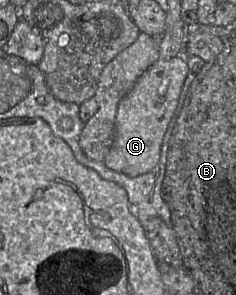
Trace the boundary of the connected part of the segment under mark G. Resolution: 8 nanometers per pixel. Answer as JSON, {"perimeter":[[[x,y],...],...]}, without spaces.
{"perimeter":[[[175,56],[157,60],[120,100],[115,119],[115,139],[104,164],[111,170],[136,177],[153,170],[161,155],[163,137],[178,104],[189,72],[186,60]]]}

